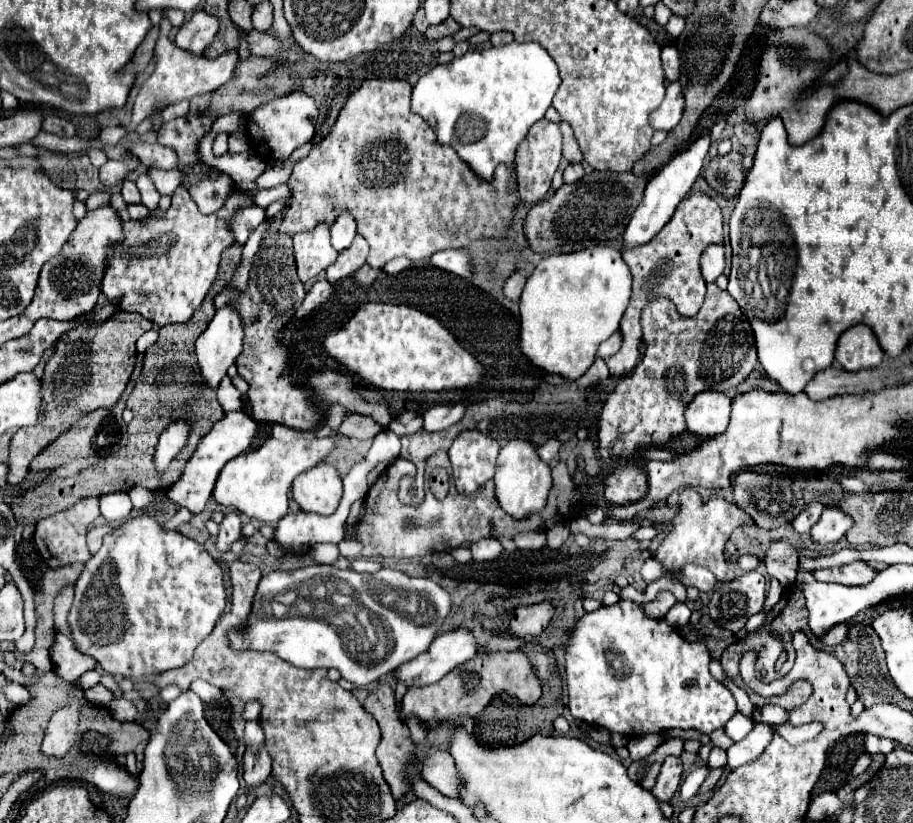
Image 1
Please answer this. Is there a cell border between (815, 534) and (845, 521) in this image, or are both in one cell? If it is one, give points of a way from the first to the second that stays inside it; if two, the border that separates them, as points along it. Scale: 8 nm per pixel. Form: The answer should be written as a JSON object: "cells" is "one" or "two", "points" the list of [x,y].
{"cells":"one","points":[[838,532]]}

